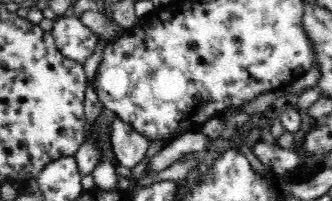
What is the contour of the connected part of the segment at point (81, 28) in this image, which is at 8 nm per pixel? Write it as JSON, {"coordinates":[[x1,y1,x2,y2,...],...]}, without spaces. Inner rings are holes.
{"coordinates":[[78,17,55,19,50,33,65,57,83,64,98,41,97,35]]}

